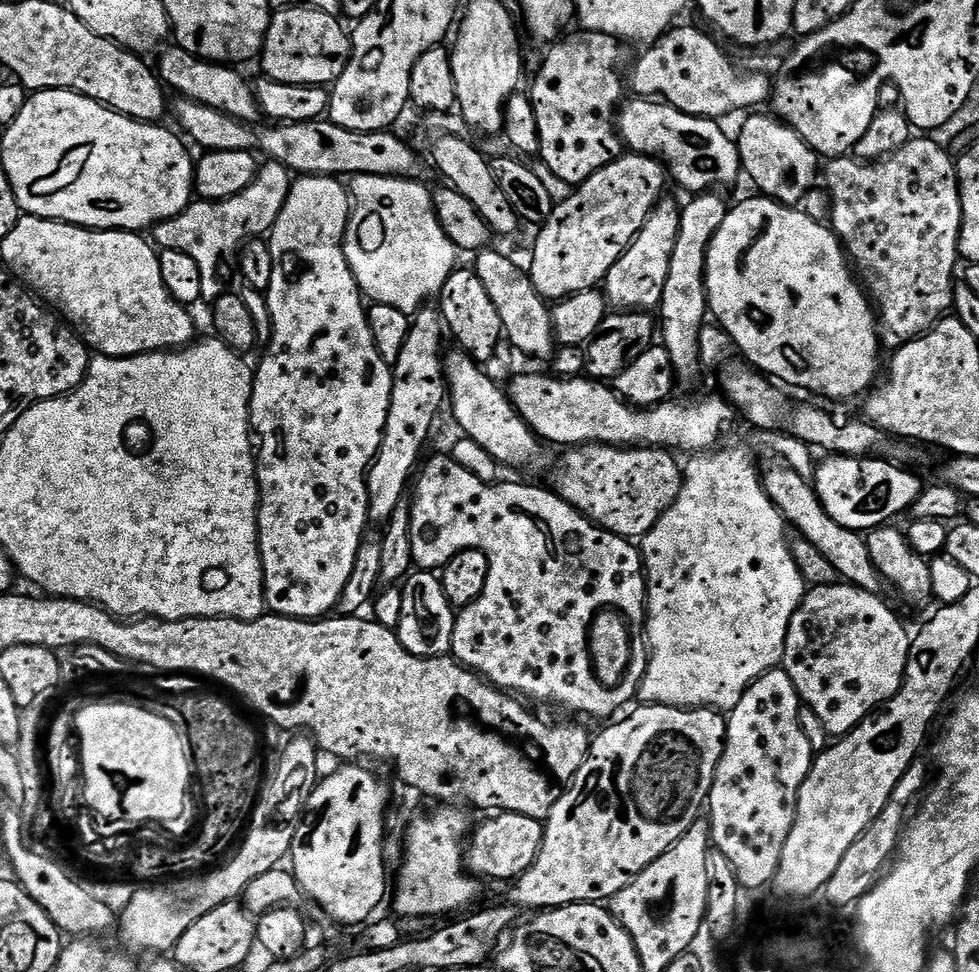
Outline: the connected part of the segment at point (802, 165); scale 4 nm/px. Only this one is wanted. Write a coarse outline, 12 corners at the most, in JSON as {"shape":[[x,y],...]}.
{"shape":[[752,114],[736,149],[770,200],[803,205],[818,157],[775,115]]}

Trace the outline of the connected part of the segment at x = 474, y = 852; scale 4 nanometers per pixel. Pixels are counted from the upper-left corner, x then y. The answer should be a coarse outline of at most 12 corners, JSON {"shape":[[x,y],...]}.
{"shape":[[500,812],[475,825],[466,868],[515,881],[538,858],[544,824]]}

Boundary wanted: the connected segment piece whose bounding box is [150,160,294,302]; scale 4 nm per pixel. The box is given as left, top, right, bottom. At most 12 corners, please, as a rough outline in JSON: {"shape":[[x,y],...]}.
{"shape":[[276,160],[225,200],[193,199],[150,232],[190,254],[200,300],[237,275],[237,253],[267,237],[293,173]]}

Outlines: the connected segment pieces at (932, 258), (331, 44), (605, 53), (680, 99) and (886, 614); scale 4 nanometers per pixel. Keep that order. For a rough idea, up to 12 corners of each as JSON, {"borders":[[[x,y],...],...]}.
{"borders":[[[936,138],[828,168],[883,331],[951,309],[962,198]],[[273,11],[263,75],[331,86],[352,56],[336,16]],[[577,31],[535,73],[539,159],[579,186],[622,155],[625,45]],[[673,27],[632,68],[637,97],[720,116],[767,105],[700,28]],[[809,587],[782,667],[829,737],[904,687],[910,632],[875,592]]]}

